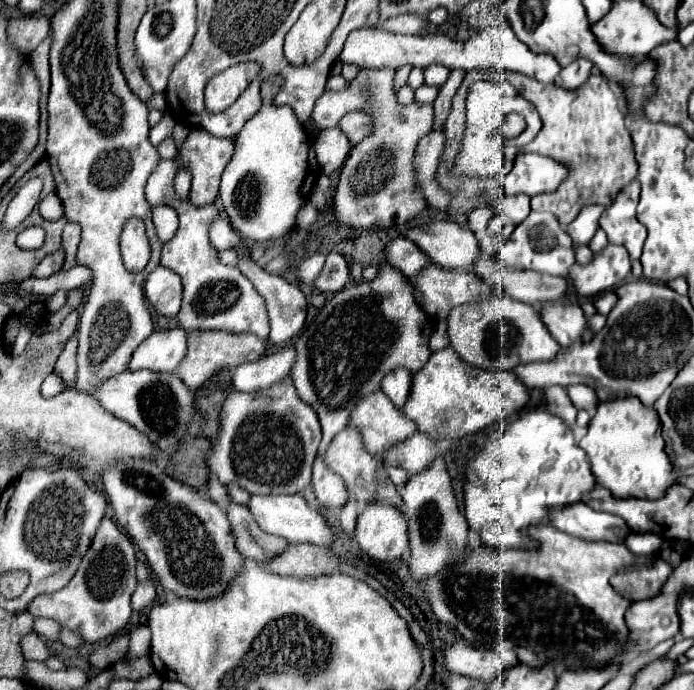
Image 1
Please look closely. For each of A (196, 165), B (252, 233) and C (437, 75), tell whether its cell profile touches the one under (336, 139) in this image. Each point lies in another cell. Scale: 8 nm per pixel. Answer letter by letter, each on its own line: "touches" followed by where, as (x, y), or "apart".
A: apart
B: touches (314, 154)
C: apart

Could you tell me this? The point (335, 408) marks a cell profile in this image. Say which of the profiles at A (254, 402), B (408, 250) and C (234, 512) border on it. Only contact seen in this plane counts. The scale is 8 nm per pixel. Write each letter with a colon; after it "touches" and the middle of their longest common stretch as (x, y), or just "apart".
A: touches (312, 408)
B: touches (395, 268)
C: apart

